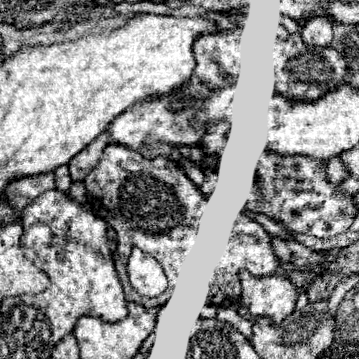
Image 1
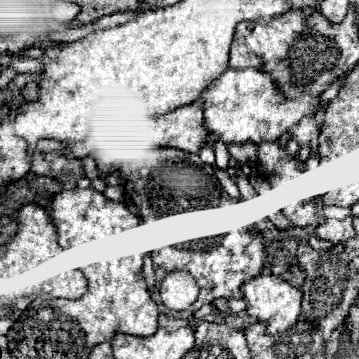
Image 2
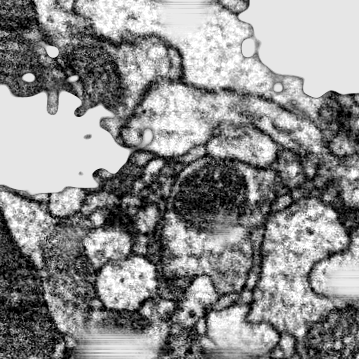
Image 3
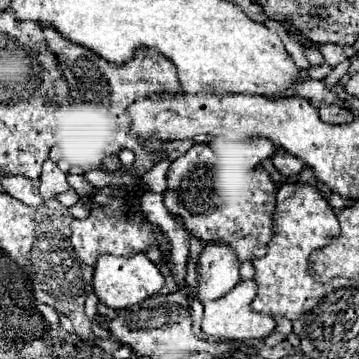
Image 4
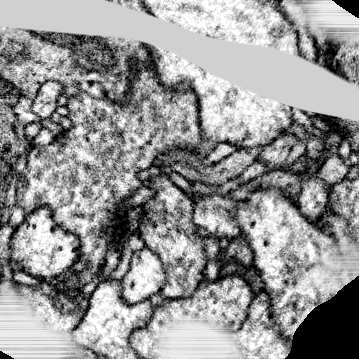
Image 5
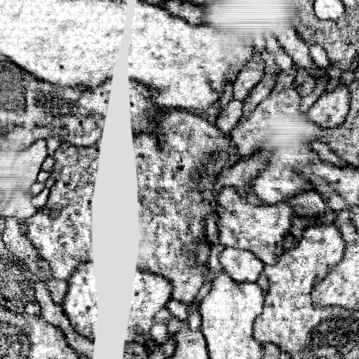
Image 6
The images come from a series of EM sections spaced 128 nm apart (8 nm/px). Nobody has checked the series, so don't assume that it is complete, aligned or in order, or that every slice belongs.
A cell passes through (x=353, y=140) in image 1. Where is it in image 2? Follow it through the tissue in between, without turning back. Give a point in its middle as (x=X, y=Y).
(x=244, y=106)

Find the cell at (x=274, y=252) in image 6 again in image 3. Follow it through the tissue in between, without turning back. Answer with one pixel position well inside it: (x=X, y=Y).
(x=213, y=206)

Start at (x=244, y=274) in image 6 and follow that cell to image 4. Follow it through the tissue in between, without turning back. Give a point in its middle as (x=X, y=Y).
(x=219, y=273)

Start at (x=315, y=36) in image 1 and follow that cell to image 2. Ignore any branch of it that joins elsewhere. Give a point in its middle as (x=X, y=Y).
(x=335, y=8)

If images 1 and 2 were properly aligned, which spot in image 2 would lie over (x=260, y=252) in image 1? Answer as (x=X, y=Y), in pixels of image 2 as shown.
(x=265, y=254)

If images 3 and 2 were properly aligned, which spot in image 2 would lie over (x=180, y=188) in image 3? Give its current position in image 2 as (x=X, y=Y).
(x=216, y=185)

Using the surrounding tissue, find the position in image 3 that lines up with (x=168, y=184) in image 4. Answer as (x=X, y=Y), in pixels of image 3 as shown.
(x=177, y=193)

